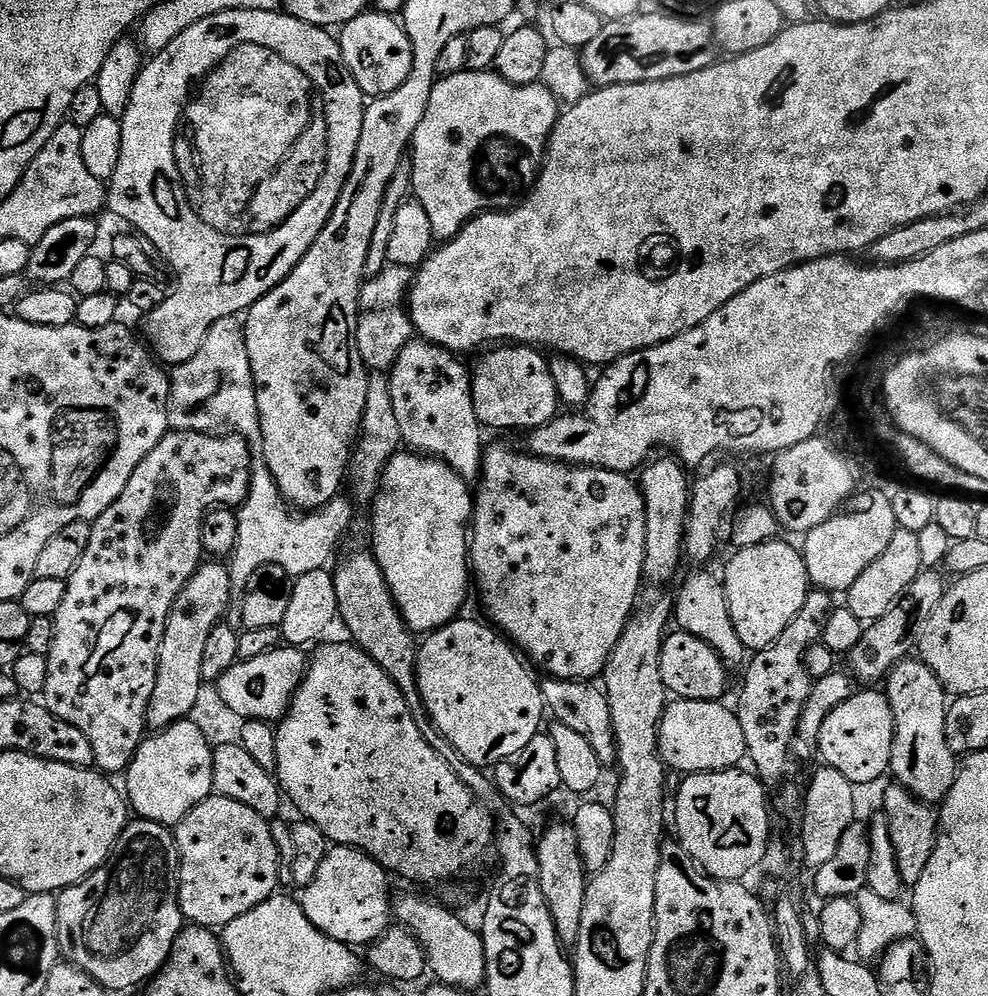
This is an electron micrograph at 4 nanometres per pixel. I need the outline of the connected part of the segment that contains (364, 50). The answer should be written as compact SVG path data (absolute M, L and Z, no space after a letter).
M375 10L363 12L354 18L354 22L339 29L338 39L342 58L365 97L379 98L394 94L394 90L406 82L412 69L412 43L404 32L403 23L395 15Z

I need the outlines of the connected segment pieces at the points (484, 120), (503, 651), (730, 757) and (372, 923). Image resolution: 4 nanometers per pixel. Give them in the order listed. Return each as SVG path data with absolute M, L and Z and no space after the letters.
M463 70L456 72L453 76L437 79L432 86L430 94L430 106L426 106L426 114L422 114L422 122L418 122L418 130L412 135L410 145L410 159L412 161L412 190L414 198L423 208L430 218L430 226L434 226L436 240L447 242L454 239L469 222L473 216L483 216L487 211L507 211L516 206L531 192L533 185L536 184L537 178L543 168L544 159L547 156L548 139L552 136L552 131L556 121L562 115L562 104L556 99L556 96L550 89L544 87L540 82L528 85L514 85L506 78L500 76L496 70L486 72L473 72Z
M457 618L423 637L416 653L416 685L428 716L434 726L450 738L450 746L454 746L454 750L474 766L488 770L518 754L535 736L541 735L540 723L544 716L546 720L544 695L540 689L541 681L528 673L529 665L495 627L464 619Z
M673 699L660 719L660 759L679 774L727 772L745 759L748 747L735 711L715 700Z
M329 847L314 882L302 890L306 918L330 938L349 946L371 946L388 931L394 920L394 896L388 893L389 873L373 856L358 848Z

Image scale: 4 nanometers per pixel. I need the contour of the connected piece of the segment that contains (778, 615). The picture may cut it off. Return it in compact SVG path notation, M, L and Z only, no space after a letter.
M784 538L768 540L758 546L739 549L737 556L728 564L728 569L722 572L724 589L726 590L726 602L730 606L730 618L734 618L734 630L738 630L738 638L742 638L745 649L749 653L761 652L778 642L782 630L798 618L802 610L802 602L806 602L810 591L810 581L803 551L792 544L787 544Z

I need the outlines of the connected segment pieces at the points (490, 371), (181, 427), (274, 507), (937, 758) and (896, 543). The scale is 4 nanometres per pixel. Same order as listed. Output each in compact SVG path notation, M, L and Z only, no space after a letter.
M496 346L485 351L480 358L470 375L474 414L478 414L485 429L541 428L561 411L554 374L550 374L549 357L543 351L532 346Z
M227 316L206 334L206 342L202 342L202 350L190 358L190 362L182 362L171 369L172 398L168 423L173 429L182 432L207 432L209 434L232 433L247 440L249 445L260 444L260 415L258 414L258 398L256 383L250 370L250 354L246 350L244 326L240 316Z
M253 459L248 497L236 512L238 542L230 557L233 589L247 588L248 580L254 574L254 570L271 564L282 566L282 570L286 570L294 578L310 574L310 570L328 568L340 539L348 530L352 507L354 507L353 501L347 495L341 494L319 510L308 510L303 514L297 514L278 490L263 459Z
M907 658L886 677L886 695L896 719L896 741L890 769L895 783L924 801L939 805L956 781L958 758L946 742L946 714L950 703L943 686L919 658Z
M897 527L890 546L877 560L870 562L862 574L858 574L858 582L846 594L846 606L854 618L865 622L875 622L889 614L900 599L911 590L911 584L922 573L922 557L918 547L918 532L911 532Z

